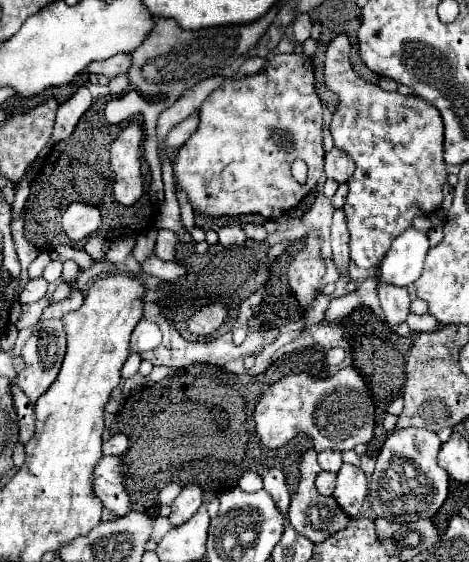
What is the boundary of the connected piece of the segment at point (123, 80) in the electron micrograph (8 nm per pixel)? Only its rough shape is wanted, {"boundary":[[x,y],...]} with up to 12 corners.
{"boundary":[[128,75],[110,79],[110,93],[120,95],[128,89]]}

